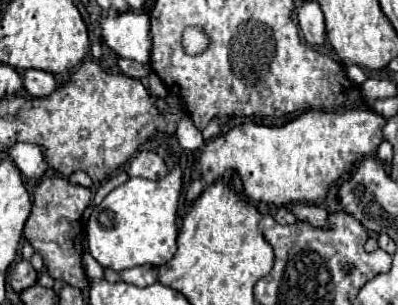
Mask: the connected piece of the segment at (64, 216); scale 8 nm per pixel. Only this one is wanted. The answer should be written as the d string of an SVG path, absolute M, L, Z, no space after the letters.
M45 176L33 194L33 212L25 224L25 240L41 254L47 272L65 284L89 288L91 280L83 270L83 224L81 214L91 202L91 190L71 184L63 176Z

